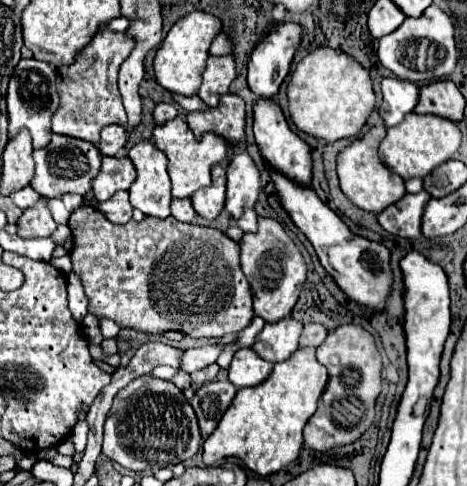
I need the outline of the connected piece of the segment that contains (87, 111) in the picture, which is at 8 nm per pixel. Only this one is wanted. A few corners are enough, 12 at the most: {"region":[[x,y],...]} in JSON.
{"region":[[100,29],[58,69],[54,133],[126,125],[118,69],[136,41]]}

